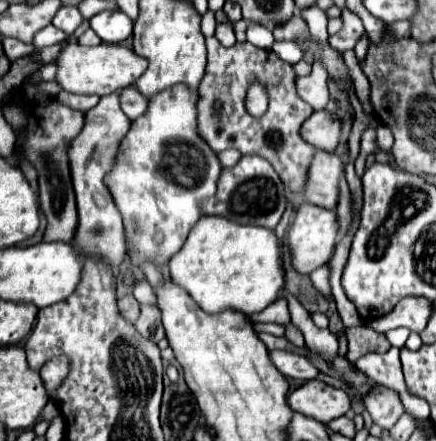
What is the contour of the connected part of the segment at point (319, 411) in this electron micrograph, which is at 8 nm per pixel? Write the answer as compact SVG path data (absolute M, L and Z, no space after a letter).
M312 379L302 383L288 397L288 405L294 411L304 411L304 415L312 415L312 419L328 423L350 409L350 395L342 389L326 385L320 379Z

